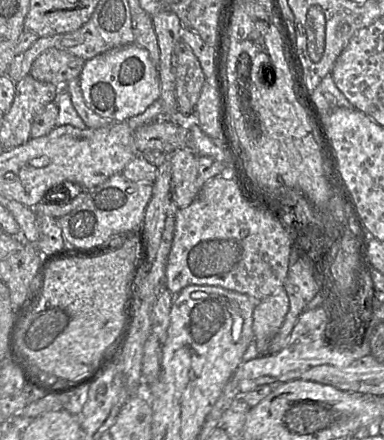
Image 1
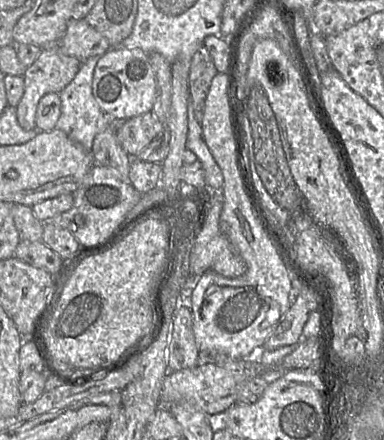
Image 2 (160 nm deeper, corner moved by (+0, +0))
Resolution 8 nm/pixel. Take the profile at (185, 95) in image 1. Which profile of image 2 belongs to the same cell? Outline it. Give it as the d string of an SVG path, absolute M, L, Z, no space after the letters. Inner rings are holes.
M201 46L191 59L188 76L189 97L194 116L199 123L203 119L205 100L211 82L217 73L209 51Z

